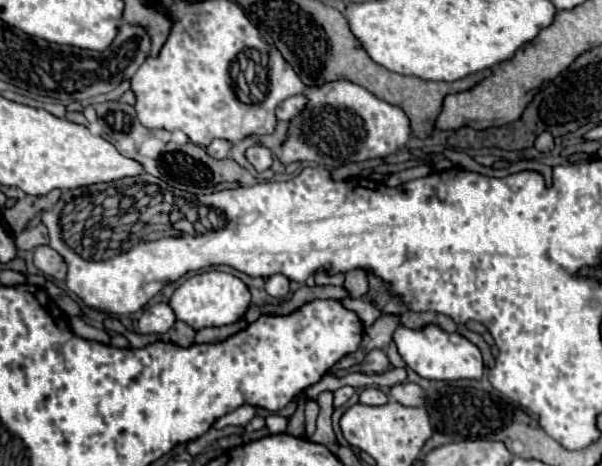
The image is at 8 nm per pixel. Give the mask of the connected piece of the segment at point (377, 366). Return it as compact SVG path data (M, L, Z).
M372 350L372 352L368 352L366 358L364 358L364 362L358 364L358 370L360 372L366 372L366 374L386 372L388 368L390 368L390 360L384 354L384 350Z

